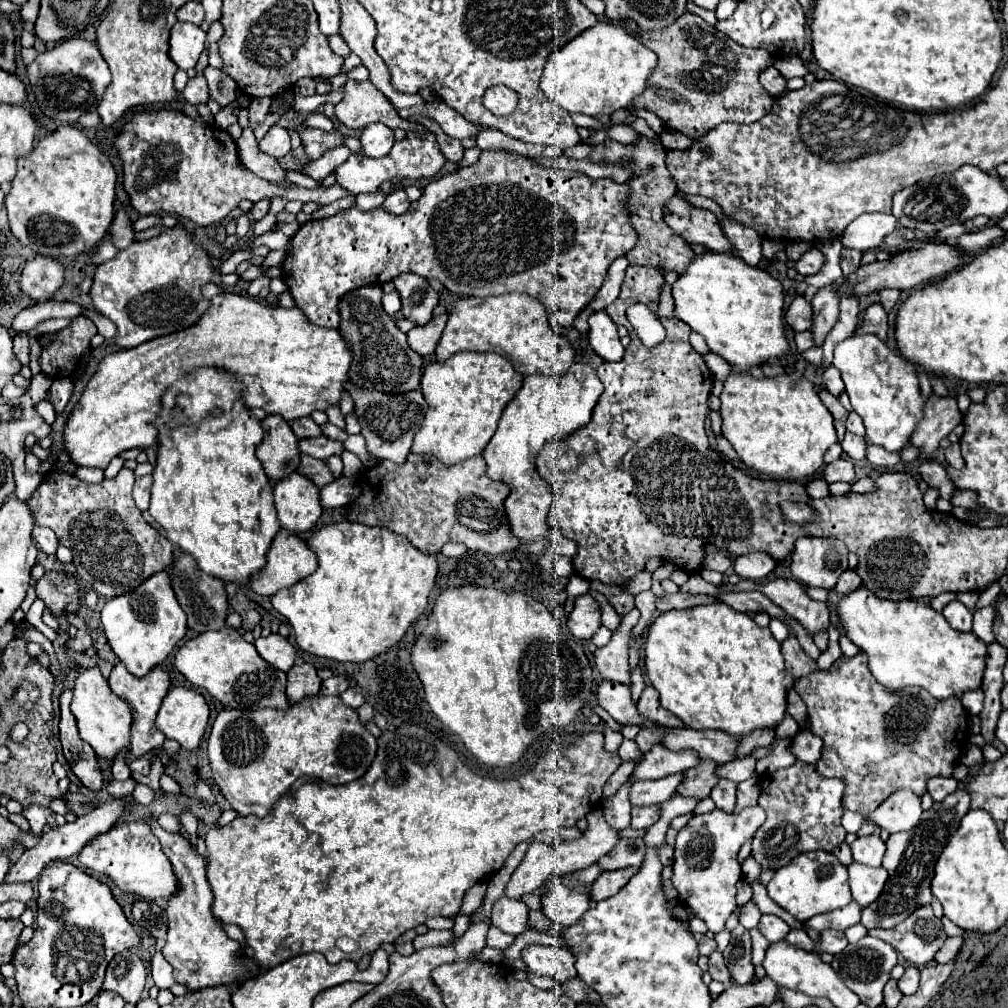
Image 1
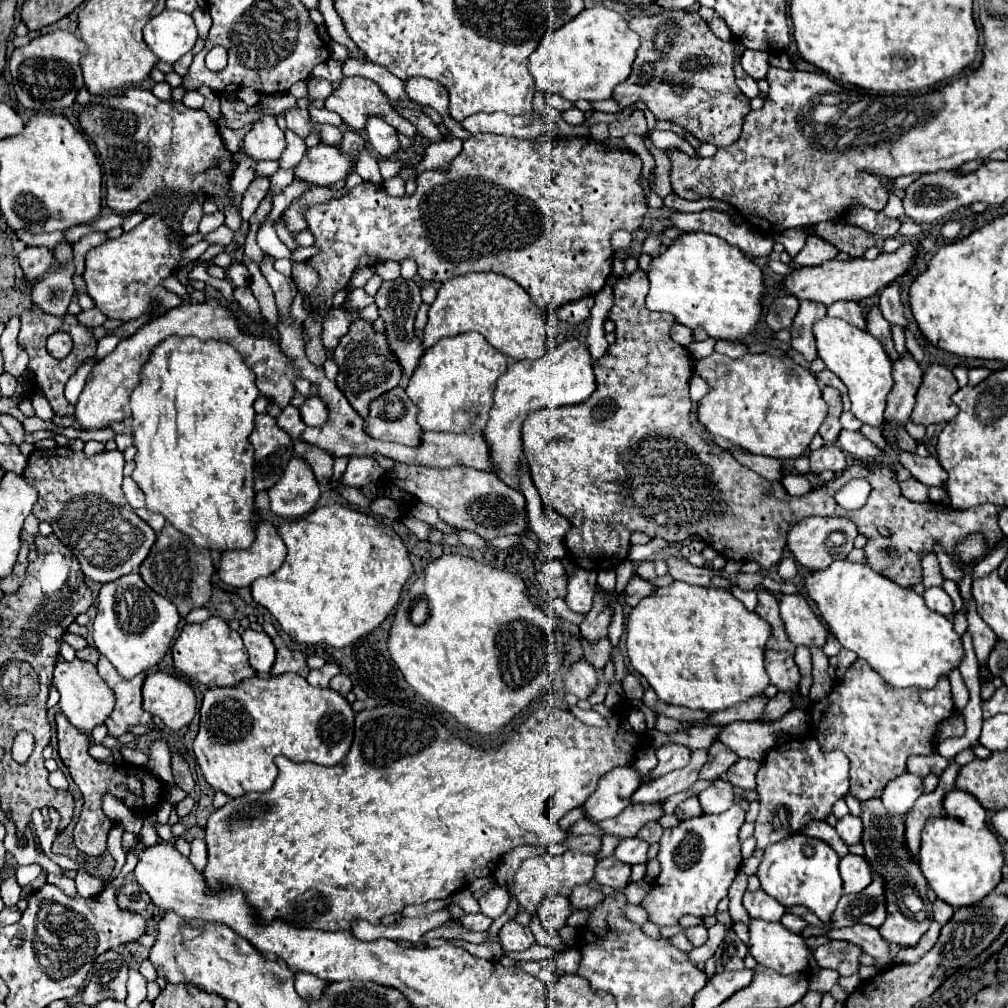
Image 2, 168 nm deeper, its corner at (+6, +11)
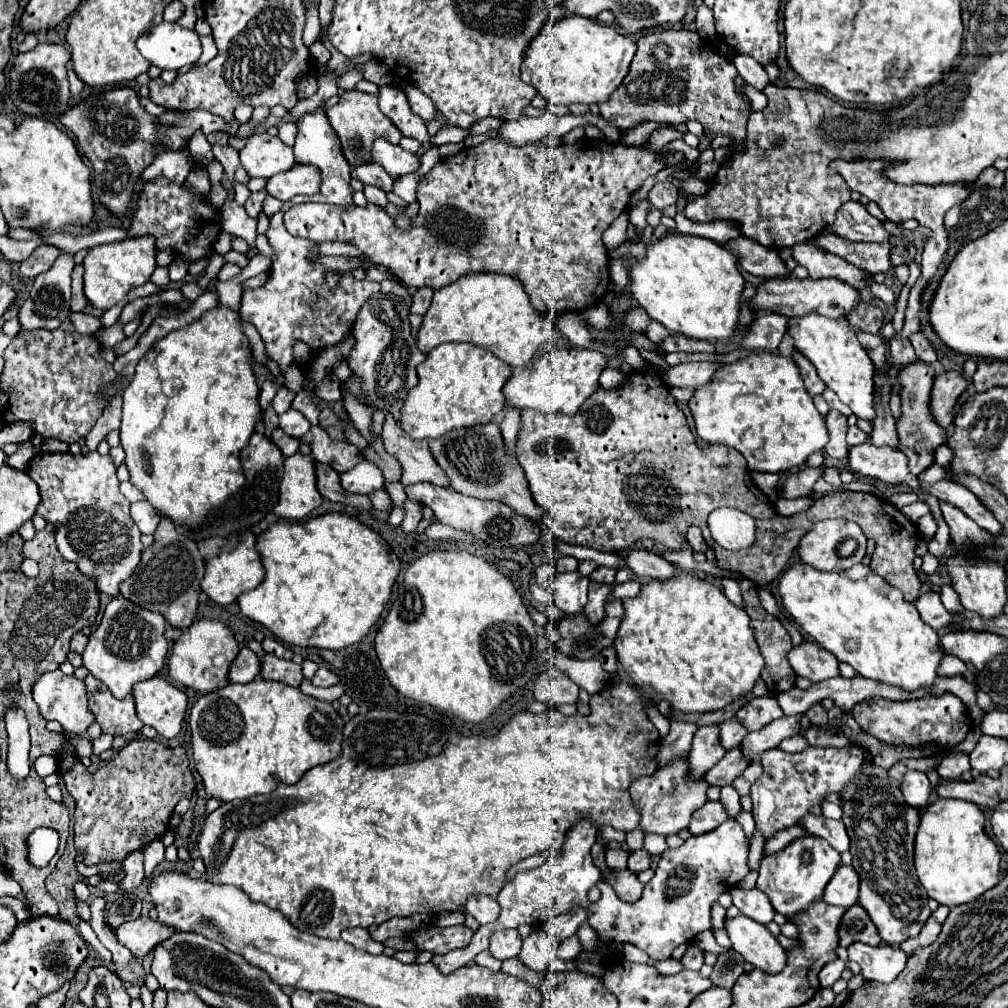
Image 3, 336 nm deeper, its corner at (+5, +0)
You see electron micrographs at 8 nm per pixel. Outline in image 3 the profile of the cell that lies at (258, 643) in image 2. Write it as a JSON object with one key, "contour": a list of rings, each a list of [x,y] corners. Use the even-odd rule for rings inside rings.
{"contour":[[[243,647],[239,651],[239,655],[235,657],[235,661],[231,663],[229,681],[233,681],[233,683],[249,683],[257,675],[259,675],[259,657],[251,649]]]}

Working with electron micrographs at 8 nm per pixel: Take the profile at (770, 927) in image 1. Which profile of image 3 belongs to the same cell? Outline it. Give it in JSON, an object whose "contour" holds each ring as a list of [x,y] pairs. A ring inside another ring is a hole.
{"contour":[[[733,889],[731,891],[733,897],[733,905],[747,917],[751,917],[753,921],[767,925],[773,921],[775,909],[769,901],[769,897],[761,891],[761,889]]]}

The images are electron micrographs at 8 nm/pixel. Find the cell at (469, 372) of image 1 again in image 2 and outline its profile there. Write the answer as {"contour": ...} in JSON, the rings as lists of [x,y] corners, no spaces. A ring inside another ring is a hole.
{"contour":[[[466,332],[454,338],[438,340],[432,348],[424,350],[406,386],[406,394],[420,408],[420,428],[458,434],[482,432],[492,408],[496,380],[506,372],[506,368],[508,358],[496,352],[478,332]]]}

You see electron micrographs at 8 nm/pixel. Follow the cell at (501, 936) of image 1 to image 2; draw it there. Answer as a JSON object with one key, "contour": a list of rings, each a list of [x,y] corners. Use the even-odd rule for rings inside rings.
{"contour":[[[464,914],[460,918],[460,922],[470,928],[470,930],[478,930],[478,932],[486,932],[492,926],[492,918],[484,916],[484,914]]]}

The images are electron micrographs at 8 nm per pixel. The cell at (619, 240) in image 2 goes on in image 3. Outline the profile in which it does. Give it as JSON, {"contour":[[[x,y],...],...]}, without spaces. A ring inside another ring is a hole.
{"contour":[[[623,213],[621,217],[617,217],[615,223],[603,233],[603,243],[605,243],[605,247],[607,247],[609,251],[615,249],[617,245],[621,245],[621,243],[627,239],[627,225],[629,225],[627,215],[629,215],[629,213]]]}

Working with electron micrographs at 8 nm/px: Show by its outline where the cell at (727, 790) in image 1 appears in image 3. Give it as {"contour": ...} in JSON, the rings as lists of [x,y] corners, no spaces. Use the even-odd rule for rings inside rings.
{"contour":[[[707,801],[701,809],[697,809],[691,817],[689,823],[689,833],[691,835],[703,835],[713,829],[717,829],[721,823],[729,819],[725,807],[719,801]]]}

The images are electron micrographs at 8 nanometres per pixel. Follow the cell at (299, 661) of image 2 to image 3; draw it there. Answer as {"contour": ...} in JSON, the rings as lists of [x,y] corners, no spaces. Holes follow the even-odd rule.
{"contour":[[[265,653],[261,657],[261,677],[271,679],[271,681],[281,681],[281,683],[291,685],[291,687],[299,687],[303,673],[301,673],[299,663],[285,661],[285,659],[279,659],[271,653]]]}

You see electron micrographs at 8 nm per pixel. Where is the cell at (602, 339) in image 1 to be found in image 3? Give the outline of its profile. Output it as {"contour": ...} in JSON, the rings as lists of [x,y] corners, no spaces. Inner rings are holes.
{"contour":[[[607,367],[603,373],[601,373],[601,377],[599,377],[599,387],[601,389],[619,389],[619,387],[623,387],[623,383],[627,383],[629,381],[629,377],[627,375],[623,375],[621,371],[617,371],[617,369],[611,369],[611,367]]]}

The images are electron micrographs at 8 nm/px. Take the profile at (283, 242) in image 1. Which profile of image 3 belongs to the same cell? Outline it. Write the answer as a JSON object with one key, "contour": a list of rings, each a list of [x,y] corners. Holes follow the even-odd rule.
{"contour":[[[321,243],[319,245],[323,255],[349,255],[349,257],[363,257],[363,253],[359,249],[355,249],[353,245],[347,243]]]}

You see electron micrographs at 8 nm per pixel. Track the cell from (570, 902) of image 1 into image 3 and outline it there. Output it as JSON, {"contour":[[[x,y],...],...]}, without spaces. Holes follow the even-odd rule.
{"contour":[[[543,927],[535,929],[527,939],[523,939],[523,947],[517,955],[517,959],[527,965],[529,969],[537,971],[537,973],[545,973],[545,971],[571,971],[572,969],[563,969],[564,962],[557,958],[557,947],[555,941],[551,941],[551,937],[547,937],[547,933],[543,933]]]}

